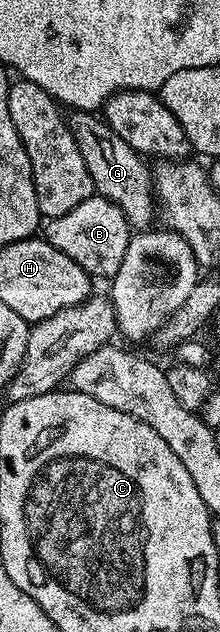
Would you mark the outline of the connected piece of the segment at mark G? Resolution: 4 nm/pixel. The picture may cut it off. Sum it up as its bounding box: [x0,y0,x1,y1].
[67,111,155,228]

